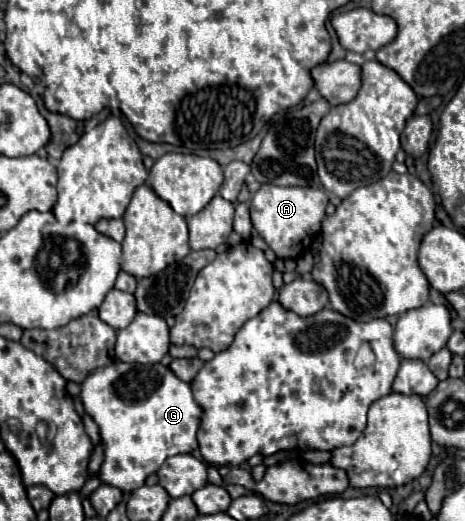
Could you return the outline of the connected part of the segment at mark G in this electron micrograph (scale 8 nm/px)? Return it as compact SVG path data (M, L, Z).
M116 361L88 375L80 397L86 413L100 427L104 461L98 477L102 483L118 487L124 493L142 487L146 477L156 473L168 457L198 449L196 433L204 409L194 401L190 385L162 363L140 365Z

